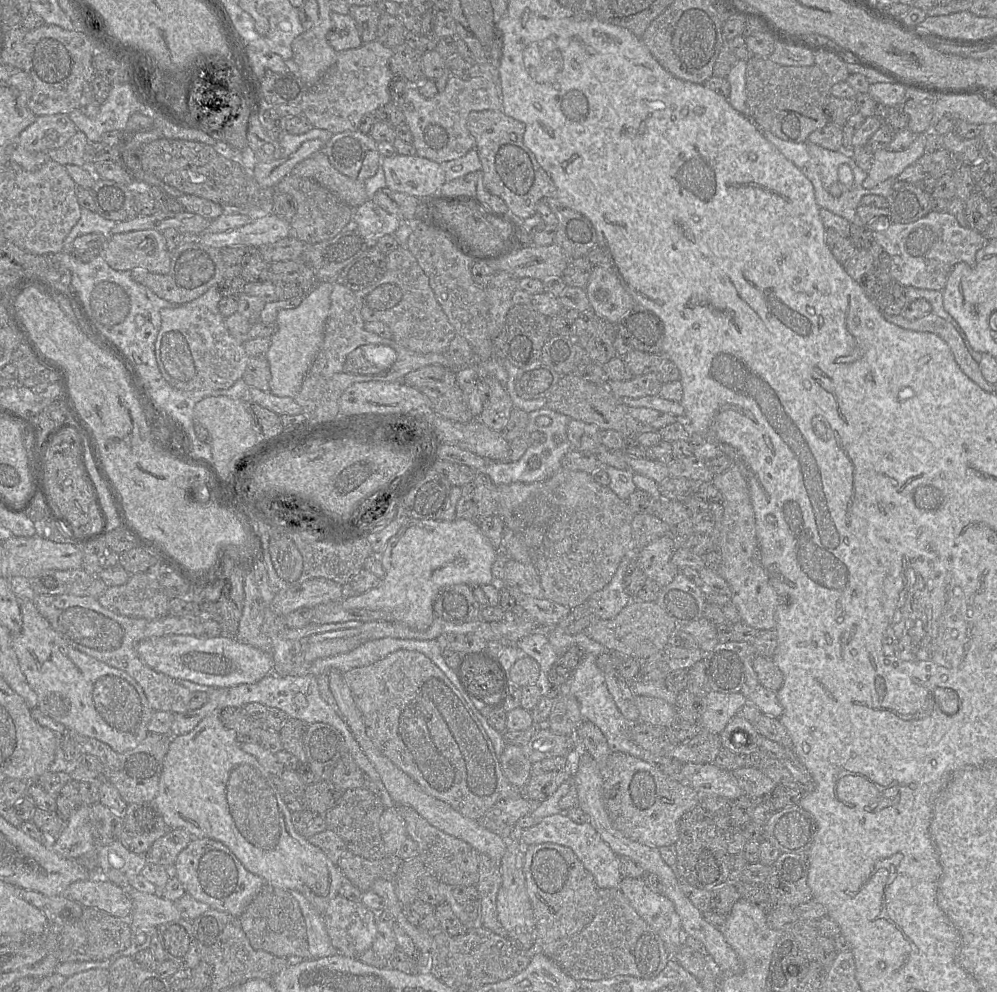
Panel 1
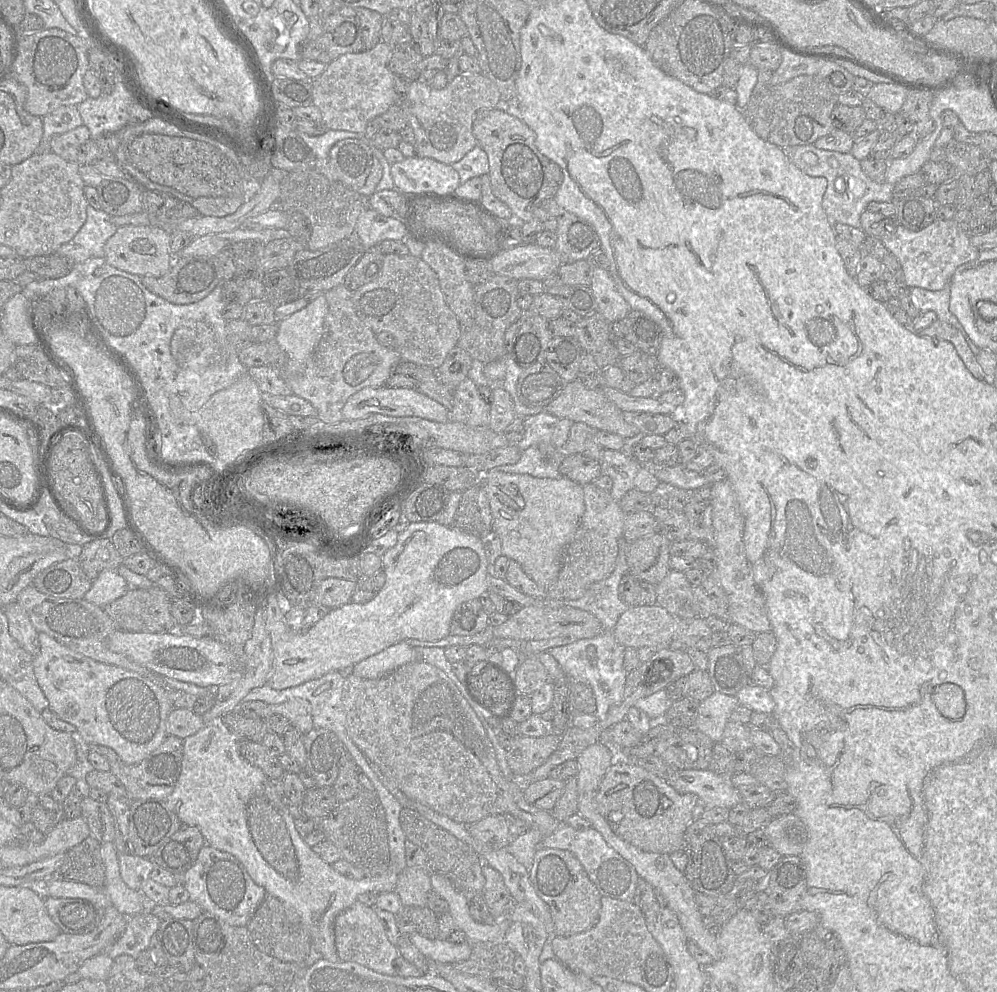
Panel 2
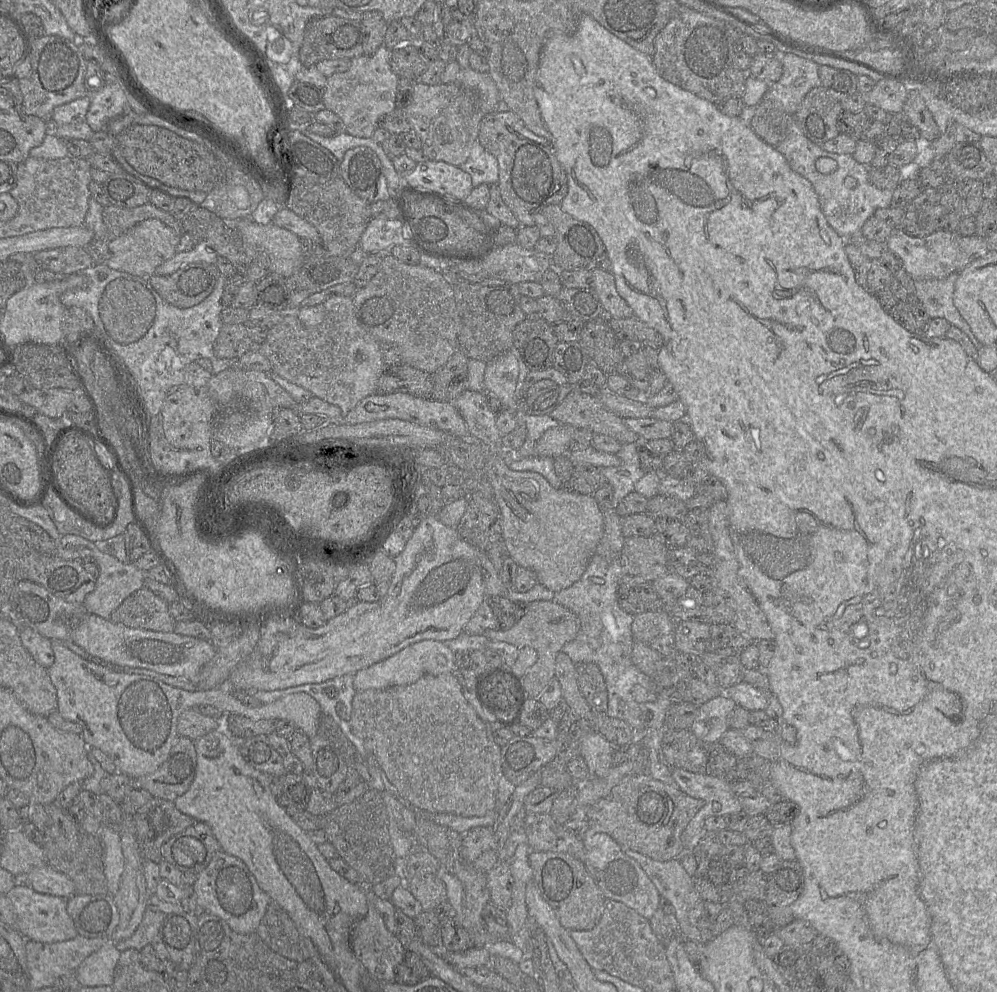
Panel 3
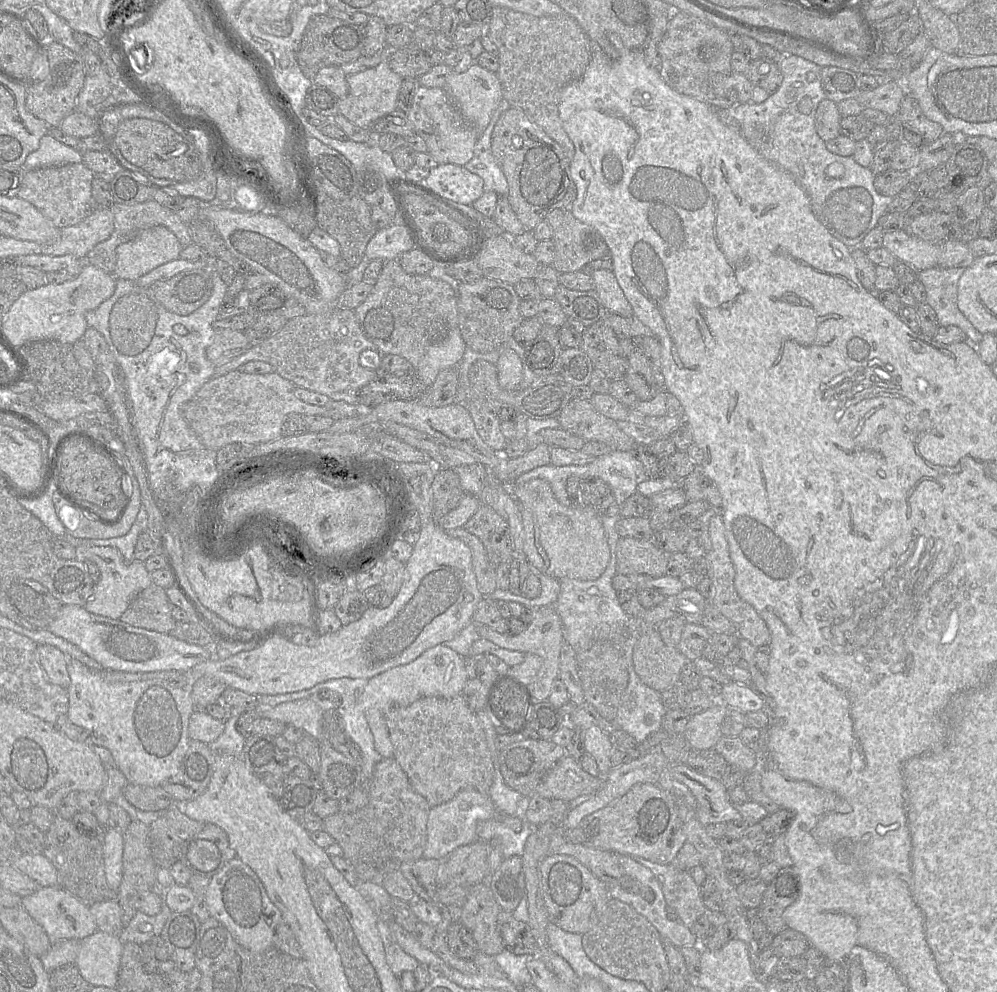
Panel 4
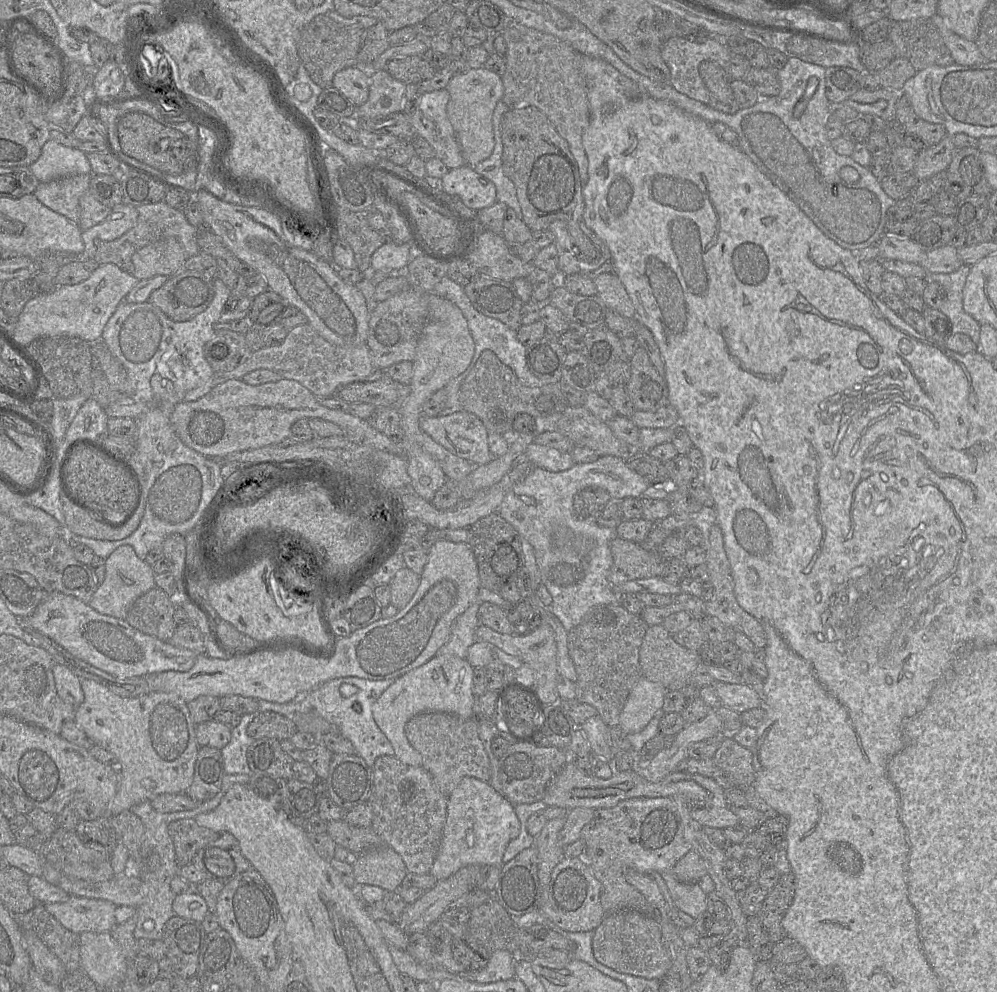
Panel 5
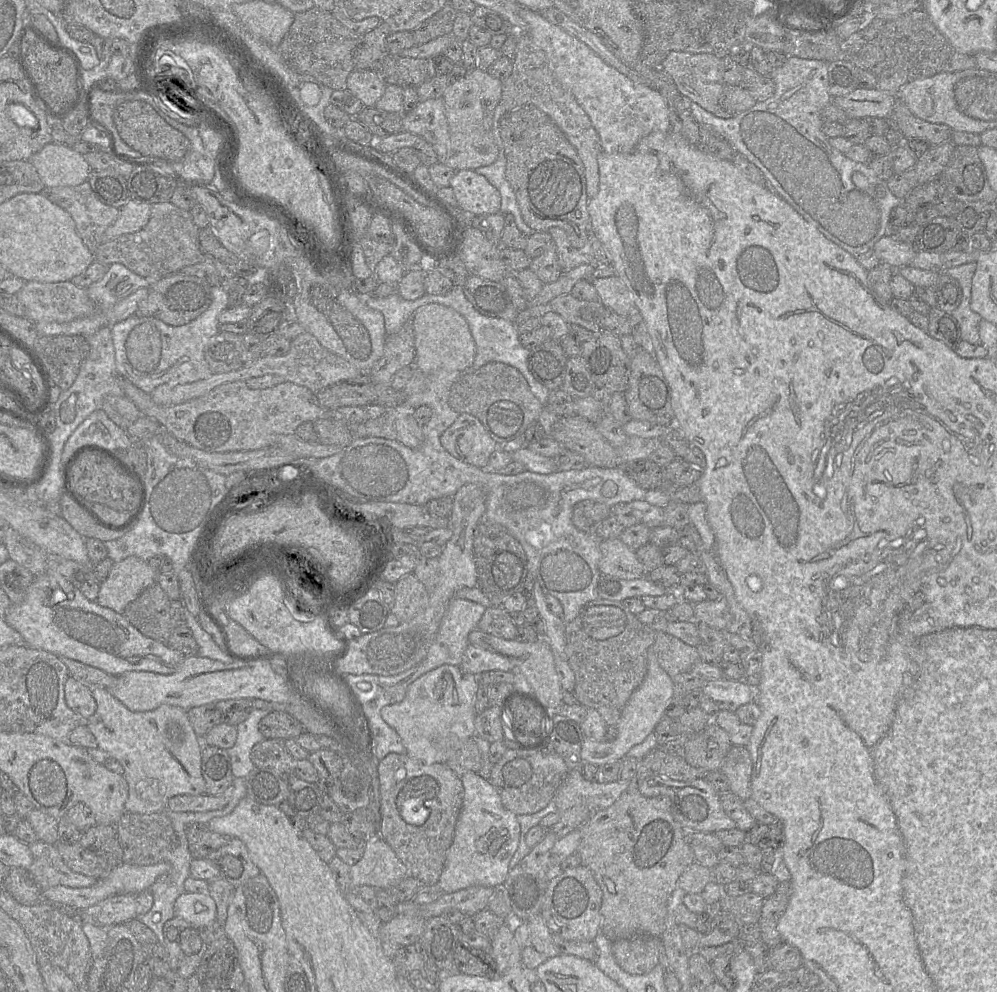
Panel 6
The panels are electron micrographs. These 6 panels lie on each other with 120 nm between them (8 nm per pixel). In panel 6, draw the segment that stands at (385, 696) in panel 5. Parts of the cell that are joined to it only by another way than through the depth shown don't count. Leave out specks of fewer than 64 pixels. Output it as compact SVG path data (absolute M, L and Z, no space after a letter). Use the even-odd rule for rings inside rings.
M441 665L421 675L407 688L402 701L384 706L380 713L383 720L399 735L406 754L425 764L445 763L475 733L475 699L478 689L477 676L464 672L460 666Z

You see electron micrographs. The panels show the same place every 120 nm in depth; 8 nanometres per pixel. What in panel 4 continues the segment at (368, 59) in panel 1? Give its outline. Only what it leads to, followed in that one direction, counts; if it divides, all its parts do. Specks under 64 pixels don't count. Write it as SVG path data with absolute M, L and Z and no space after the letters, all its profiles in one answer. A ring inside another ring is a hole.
M382 61L376 67L346 76L348 92L343 98L339 98L339 114L359 128L371 129L376 120L398 108L402 80L391 70L388 61Z

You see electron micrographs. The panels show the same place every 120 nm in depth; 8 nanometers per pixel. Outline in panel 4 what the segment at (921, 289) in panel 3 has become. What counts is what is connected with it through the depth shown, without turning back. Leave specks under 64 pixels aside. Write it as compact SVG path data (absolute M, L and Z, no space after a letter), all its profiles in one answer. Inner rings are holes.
M933 267L918 271L917 279L926 291L926 303L933 308L940 326L956 325L966 334L966 340L978 345L981 334L958 307L958 281L965 268Z

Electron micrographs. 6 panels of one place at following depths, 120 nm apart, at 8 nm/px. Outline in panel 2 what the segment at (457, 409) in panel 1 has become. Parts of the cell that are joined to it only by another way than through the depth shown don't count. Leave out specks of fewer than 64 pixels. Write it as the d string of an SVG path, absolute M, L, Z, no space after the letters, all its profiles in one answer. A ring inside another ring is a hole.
M399 361L391 371L386 385L394 388L412 388L442 404L448 411L452 408L453 390L437 377L436 369L413 362Z

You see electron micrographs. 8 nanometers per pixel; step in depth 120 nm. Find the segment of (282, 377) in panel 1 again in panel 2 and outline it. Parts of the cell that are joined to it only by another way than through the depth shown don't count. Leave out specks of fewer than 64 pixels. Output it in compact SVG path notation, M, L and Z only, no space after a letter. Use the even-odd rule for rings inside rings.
M322 294L278 323L275 339L290 359L308 360L320 341L327 313L327 300Z

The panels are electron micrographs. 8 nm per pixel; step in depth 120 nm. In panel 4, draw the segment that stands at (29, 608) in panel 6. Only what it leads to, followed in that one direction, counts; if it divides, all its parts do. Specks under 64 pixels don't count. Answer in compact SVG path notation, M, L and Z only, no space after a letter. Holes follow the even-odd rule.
M63 605L47 630L79 647L104 669L125 672L186 672L213 658L211 647L189 644L170 634L130 626L120 619L95 615L77 605Z

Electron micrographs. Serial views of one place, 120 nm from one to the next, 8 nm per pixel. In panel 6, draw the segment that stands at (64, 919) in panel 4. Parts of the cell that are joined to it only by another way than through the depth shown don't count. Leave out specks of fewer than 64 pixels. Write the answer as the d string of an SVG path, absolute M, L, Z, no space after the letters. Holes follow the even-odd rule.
M134 894L111 896L77 912L77 918L81 923L90 923L103 928L127 923L138 917L136 896Z

